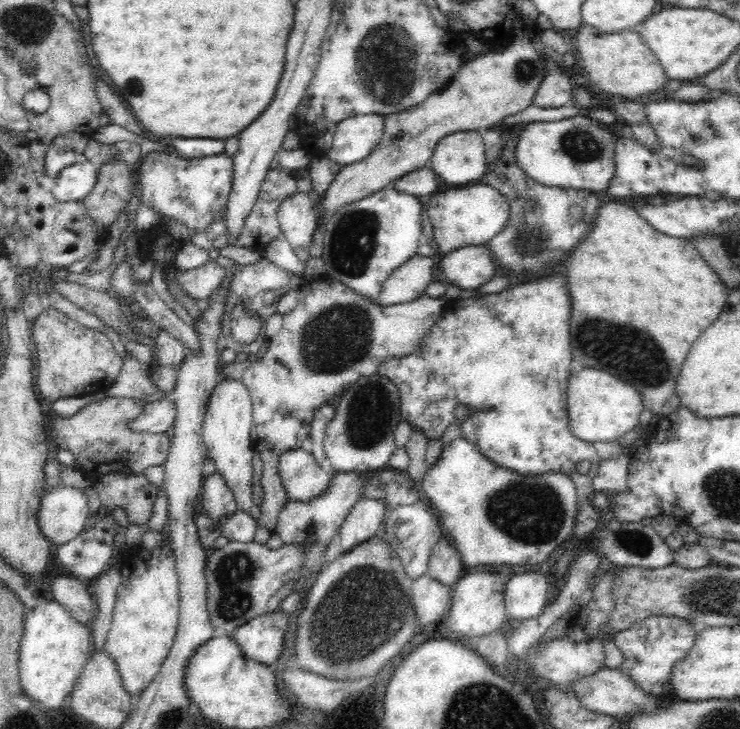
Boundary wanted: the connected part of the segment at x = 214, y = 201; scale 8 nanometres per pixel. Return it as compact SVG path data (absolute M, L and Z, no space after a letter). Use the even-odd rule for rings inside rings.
M151 151L142 155L134 169L137 182L138 195L142 202L152 208L157 215L161 214L166 220L177 220L184 223L189 231L205 232L208 226L217 229L219 236L213 240L213 248L220 249L228 245L224 223L224 208L230 196L232 178L234 176L233 157L228 157L225 152L204 158L184 158L178 154Z

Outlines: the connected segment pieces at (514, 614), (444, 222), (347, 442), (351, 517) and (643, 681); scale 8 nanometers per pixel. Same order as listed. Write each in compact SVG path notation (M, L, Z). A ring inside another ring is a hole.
M538 572L532 574L514 574L504 588L504 601L509 622L519 623L527 618L538 616L545 607L549 604L551 591L551 578L546 579Z
M474 182L462 188L443 190L427 199L433 238L442 252L452 252L465 246L487 245L490 238L506 226L508 204L499 190L486 183Z
M376 372L370 378L358 378L335 401L334 418L328 422L323 438L326 460L334 471L360 474L386 467L396 448L397 424L403 420L398 387Z
M362 496L352 506L339 530L341 554L350 552L358 544L377 536L384 520L386 505L383 500Z
M658 614L634 622L630 628L617 632L613 638L624 658L619 669L646 694L659 696L669 681L673 666L689 653L697 634L698 632L687 620L675 616Z

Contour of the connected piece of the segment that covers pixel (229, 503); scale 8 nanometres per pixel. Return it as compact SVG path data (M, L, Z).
M218 470L212 476L205 478L202 490L204 492L202 492L201 503L212 520L222 520L238 509L234 493Z

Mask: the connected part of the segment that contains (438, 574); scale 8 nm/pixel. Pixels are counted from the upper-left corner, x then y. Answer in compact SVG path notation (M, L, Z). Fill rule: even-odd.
M443 536L432 546L427 573L434 580L452 588L452 584L456 584L456 580L462 576L462 566L460 553L450 539Z

